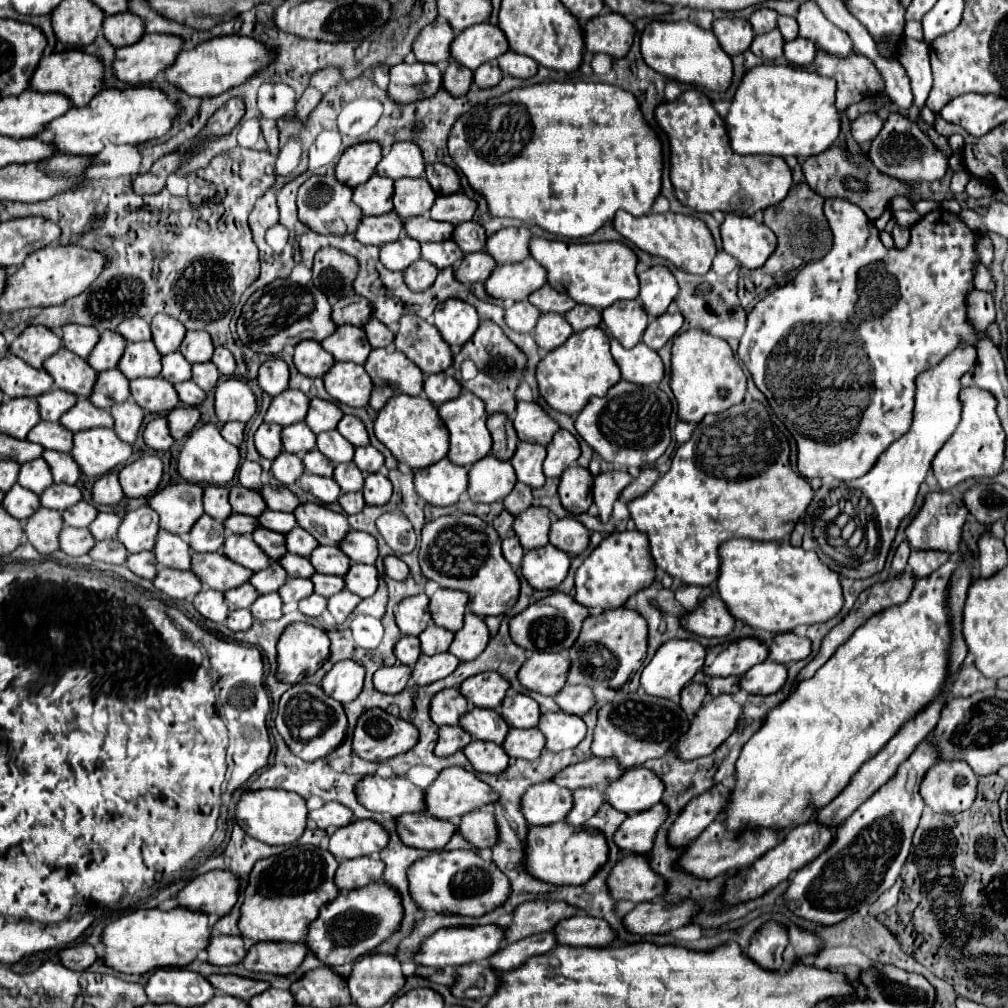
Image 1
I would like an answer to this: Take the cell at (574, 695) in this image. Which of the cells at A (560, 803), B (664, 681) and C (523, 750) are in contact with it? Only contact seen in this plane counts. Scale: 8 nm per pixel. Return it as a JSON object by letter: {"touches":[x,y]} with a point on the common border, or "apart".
{"A":"apart","B":"apart","C":"apart"}

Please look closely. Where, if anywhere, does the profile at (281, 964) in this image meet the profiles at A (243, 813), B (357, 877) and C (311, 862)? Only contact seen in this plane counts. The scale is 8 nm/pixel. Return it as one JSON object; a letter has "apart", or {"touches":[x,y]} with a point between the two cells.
{"A":"apart","B":"apart","C":{"touches":[280,941]}}

